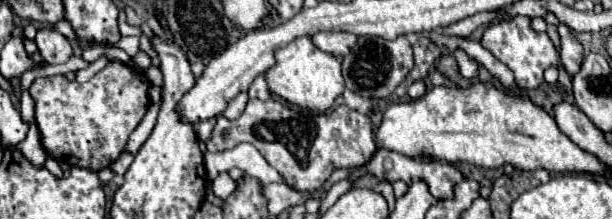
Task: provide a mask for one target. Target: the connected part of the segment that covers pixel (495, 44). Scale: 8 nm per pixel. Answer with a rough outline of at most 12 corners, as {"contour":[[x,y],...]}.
{"contour":[[528,16],[490,24],[480,44],[524,90],[560,68],[560,54]]}

